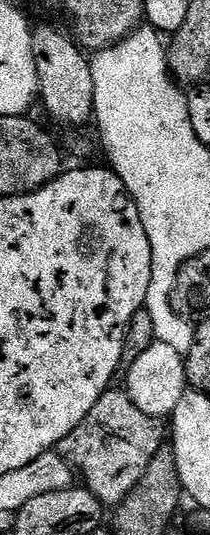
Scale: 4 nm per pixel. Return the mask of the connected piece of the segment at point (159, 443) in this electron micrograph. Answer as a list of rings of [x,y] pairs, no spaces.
[[[114,387],[100,395],[96,407],[88,411],[88,415],[62,440],[60,446],[62,456],[76,470],[81,484],[89,489],[92,495],[96,495],[96,499],[106,507],[117,507],[134,490],[136,483],[140,483],[144,471],[148,471],[152,455],[156,455],[156,451],[164,445],[162,429],[158,426],[161,425],[159,418],[144,415],[144,411],[140,411],[140,407],[132,403],[129,393],[118,389]]]

